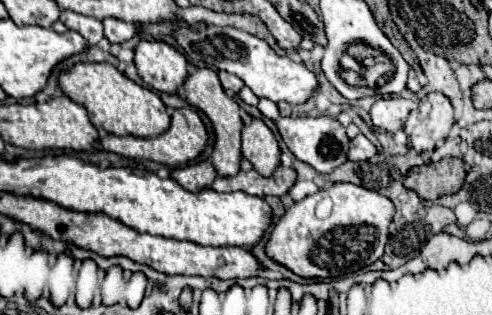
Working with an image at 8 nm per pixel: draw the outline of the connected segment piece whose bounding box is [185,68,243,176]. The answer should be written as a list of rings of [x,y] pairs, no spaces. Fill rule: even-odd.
[[[197,68],[189,74],[185,82],[185,92],[187,92],[187,102],[191,106],[197,106],[201,112],[207,114],[207,118],[213,124],[215,132],[215,146],[211,154],[211,162],[217,170],[219,176],[233,176],[239,172],[239,162],[241,162],[241,132],[243,132],[243,118],[239,112],[239,106],[233,98],[229,98],[217,78],[217,72],[209,68]]]

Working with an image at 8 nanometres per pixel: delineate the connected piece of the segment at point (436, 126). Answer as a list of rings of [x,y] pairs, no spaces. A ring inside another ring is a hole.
[[[429,92],[421,98],[419,108],[415,108],[405,122],[409,146],[415,152],[433,150],[439,140],[447,138],[453,124],[455,116],[449,98],[441,92]]]

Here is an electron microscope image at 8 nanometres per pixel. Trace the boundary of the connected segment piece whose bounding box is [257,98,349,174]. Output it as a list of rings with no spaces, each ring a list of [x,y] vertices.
[[[261,98],[261,100],[259,100],[257,110],[259,110],[265,118],[273,120],[273,124],[277,126],[277,130],[279,130],[281,138],[285,140],[287,148],[289,148],[301,162],[307,162],[309,166],[317,168],[317,172],[327,174],[327,172],[331,172],[333,168],[341,166],[341,164],[347,160],[345,152],[347,152],[347,146],[349,146],[349,138],[345,136],[345,128],[343,128],[335,118],[329,118],[329,116],[321,116],[321,118],[289,116],[289,118],[285,118],[285,116],[279,114],[277,104],[271,102],[271,100],[267,100],[267,98]]]

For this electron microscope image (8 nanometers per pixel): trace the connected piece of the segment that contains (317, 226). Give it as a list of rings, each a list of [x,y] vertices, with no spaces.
[[[333,184],[295,202],[279,218],[265,244],[265,254],[301,278],[345,278],[383,256],[393,214],[393,202],[383,194],[355,184]]]

